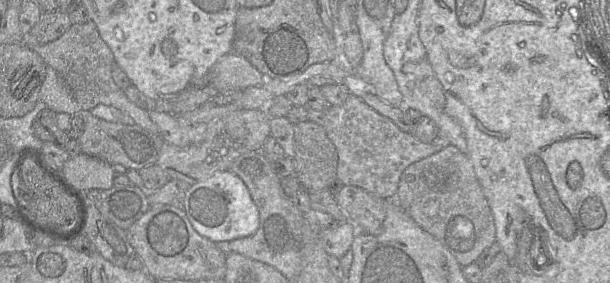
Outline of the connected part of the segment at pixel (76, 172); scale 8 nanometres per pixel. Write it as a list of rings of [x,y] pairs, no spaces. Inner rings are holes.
[[[83,152],[69,157],[62,169],[66,180],[83,193],[92,189],[110,189],[114,186],[114,174],[111,164]]]

